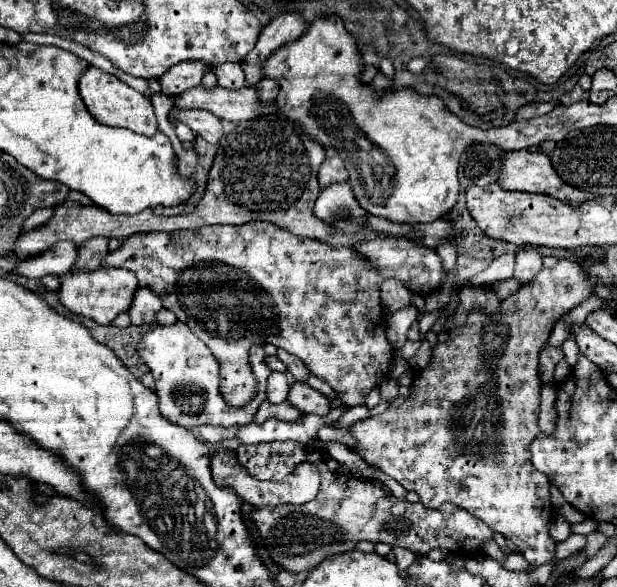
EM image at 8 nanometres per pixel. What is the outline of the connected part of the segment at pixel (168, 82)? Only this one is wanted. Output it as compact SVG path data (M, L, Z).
M192 60L192 62L180 62L180 64L172 66L160 78L162 92L168 94L168 96L176 96L176 94L182 94L184 90L188 90L192 86L198 86L206 68L208 66L204 66L204 62L196 62L196 60Z

